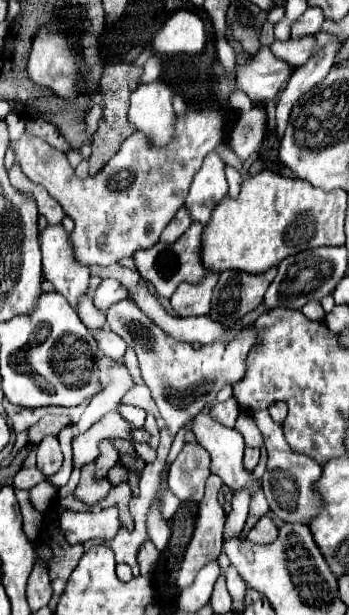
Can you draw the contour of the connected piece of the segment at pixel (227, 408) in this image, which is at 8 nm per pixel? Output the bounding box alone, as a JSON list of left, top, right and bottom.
[211,397,239,427]

